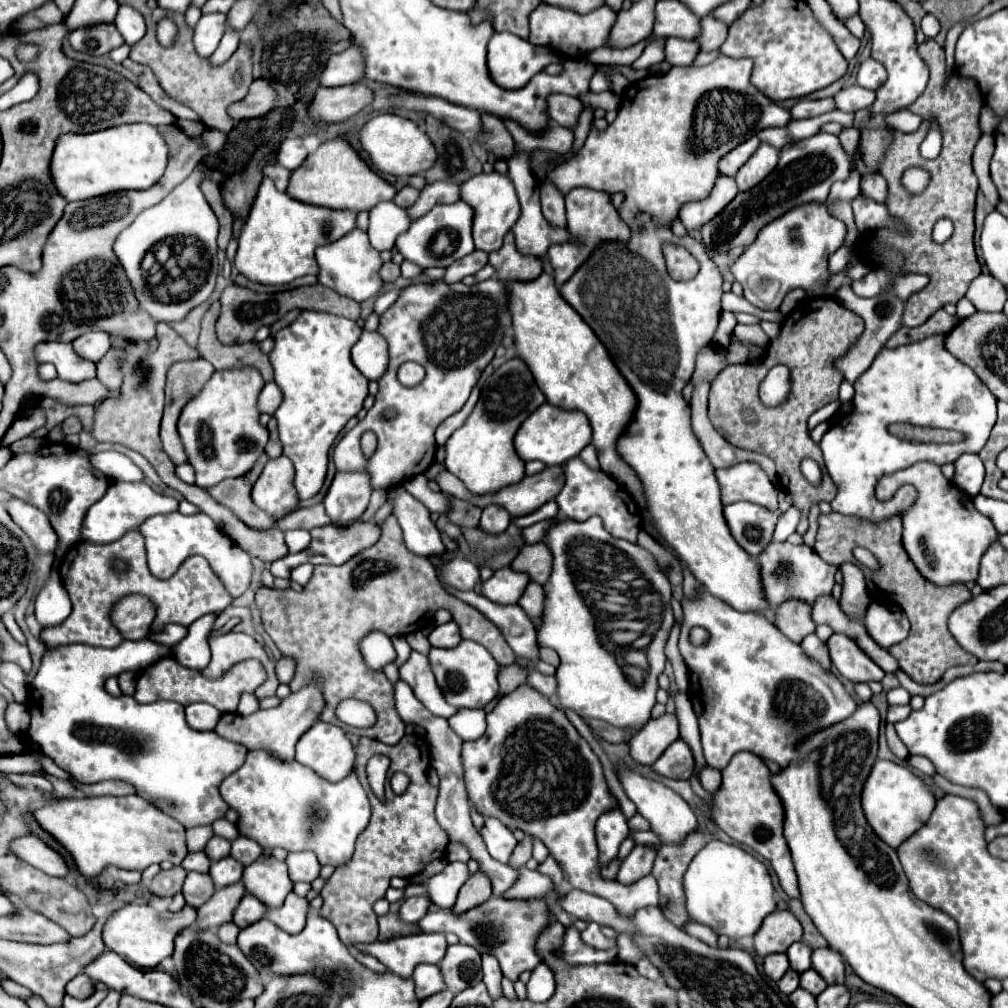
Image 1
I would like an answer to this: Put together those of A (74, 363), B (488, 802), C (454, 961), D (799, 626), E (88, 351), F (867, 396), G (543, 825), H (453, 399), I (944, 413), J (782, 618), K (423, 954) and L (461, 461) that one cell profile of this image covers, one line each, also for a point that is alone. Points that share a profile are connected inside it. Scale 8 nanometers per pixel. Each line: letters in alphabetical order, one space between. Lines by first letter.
A
B G
C
D J
E
F I
H
K
L

